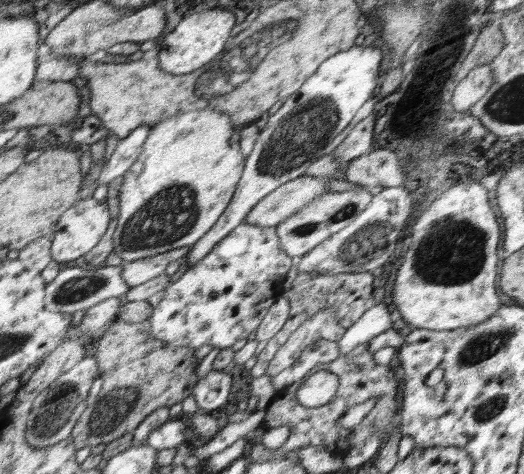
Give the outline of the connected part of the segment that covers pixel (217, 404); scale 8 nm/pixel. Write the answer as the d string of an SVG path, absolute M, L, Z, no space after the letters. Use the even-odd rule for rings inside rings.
M211 370L195 383L192 394L199 411L209 413L225 405L231 390L231 375L222 370Z

